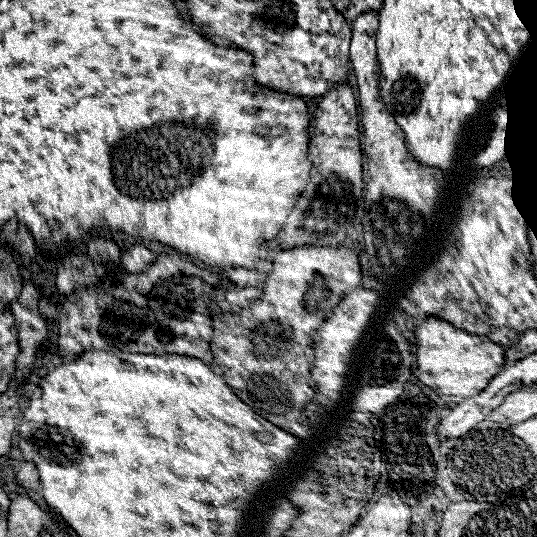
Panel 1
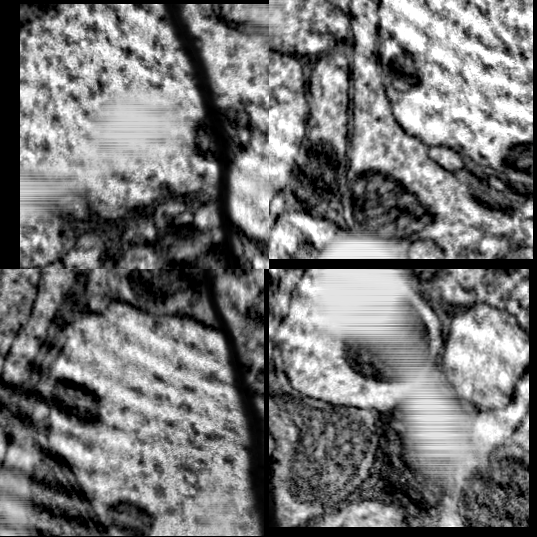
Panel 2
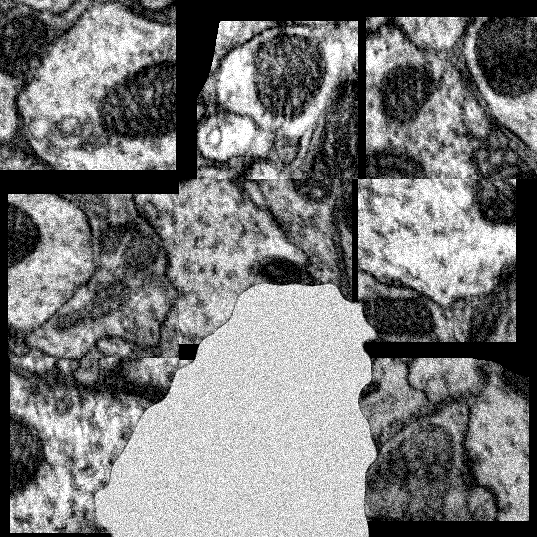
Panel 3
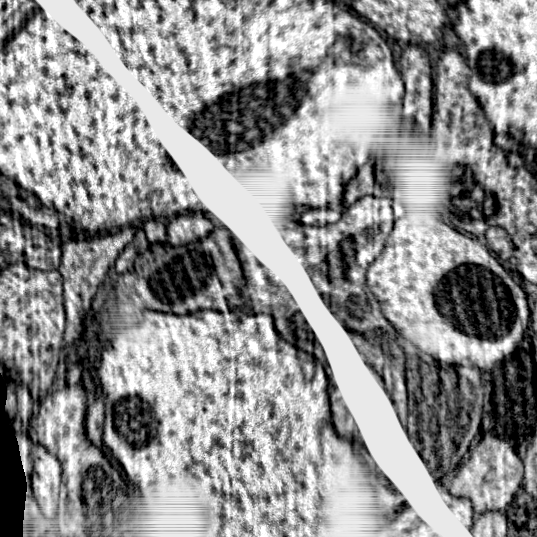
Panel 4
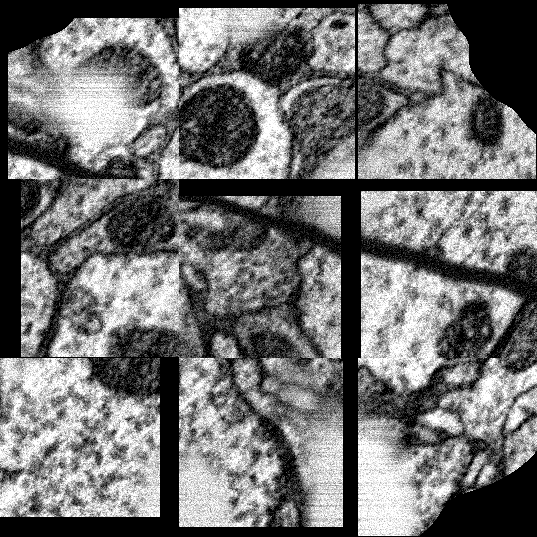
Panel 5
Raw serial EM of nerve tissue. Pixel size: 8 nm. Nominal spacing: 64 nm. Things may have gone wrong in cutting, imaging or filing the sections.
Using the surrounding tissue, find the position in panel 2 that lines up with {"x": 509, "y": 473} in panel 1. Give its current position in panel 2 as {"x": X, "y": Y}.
{"x": 523, "y": 520}

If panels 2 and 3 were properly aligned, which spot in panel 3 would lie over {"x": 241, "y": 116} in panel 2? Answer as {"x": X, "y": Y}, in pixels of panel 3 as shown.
{"x": 112, "y": 126}

